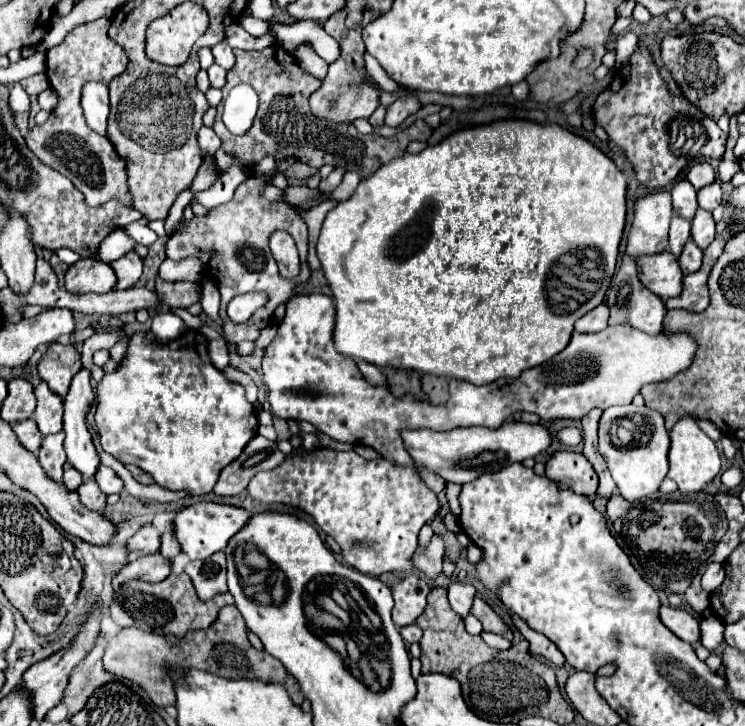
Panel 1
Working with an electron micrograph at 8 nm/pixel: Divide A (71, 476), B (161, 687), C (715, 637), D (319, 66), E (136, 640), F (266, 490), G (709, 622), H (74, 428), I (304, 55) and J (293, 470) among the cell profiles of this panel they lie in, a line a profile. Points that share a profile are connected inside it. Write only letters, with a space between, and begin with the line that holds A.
A
B E
C G
D I
F J
H

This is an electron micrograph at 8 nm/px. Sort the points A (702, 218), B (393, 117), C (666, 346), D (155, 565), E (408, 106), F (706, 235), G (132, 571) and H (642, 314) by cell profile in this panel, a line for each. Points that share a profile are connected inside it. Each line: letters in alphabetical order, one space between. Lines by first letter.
A F
B E
C
D G
H

